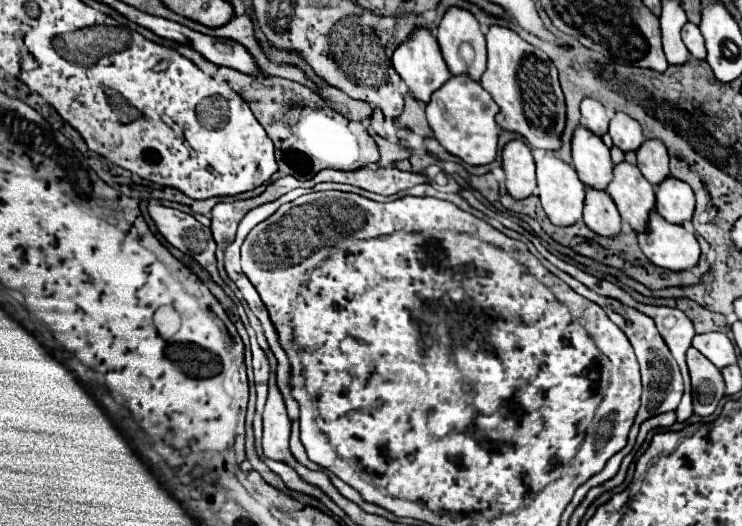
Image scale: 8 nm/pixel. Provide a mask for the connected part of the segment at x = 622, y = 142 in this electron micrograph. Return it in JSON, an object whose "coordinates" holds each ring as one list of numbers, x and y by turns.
{"coordinates":[[615,113,615,117,611,119,609,135,613,139,613,145,617,145,623,153,637,151,639,145,645,141,639,123,635,123,635,119,623,113]]}

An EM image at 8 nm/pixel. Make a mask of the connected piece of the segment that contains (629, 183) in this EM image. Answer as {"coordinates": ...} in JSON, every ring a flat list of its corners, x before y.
{"coordinates":[[627,161,615,165,607,193,623,221,627,221,635,233,649,233,649,213,655,209,655,191,635,165]]}

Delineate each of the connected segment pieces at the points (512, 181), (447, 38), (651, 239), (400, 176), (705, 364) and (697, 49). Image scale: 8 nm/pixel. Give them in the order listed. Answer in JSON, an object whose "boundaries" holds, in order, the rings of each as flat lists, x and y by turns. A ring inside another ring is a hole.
{"boundaries":[[[515,139,515,141,505,145,505,149,503,149,503,171,507,177,507,181,505,181,507,193,513,199,521,201,521,199,535,193,535,187,537,187,537,183,535,183,535,161,533,161,533,155,531,155,531,151,523,139]],[[451,7,437,27,437,43,451,75,469,75,469,79,473,81,481,79,487,59,485,35,481,31,481,25,469,11],[463,43,469,43,475,51,475,59,471,63,466,63,460,55]],[[651,213,651,235,637,235,645,257,671,273,687,271,699,263,697,237,683,227,673,227,659,213]],[[395,167,389,169,359,169,355,171,355,187,371,191,371,193,381,193,381,195,395,195,403,189,415,187,419,183,425,183,425,177,419,173,405,173]],[[695,347,687,351,687,367,693,385,693,411,699,417,709,417,715,413,725,393,721,371]],[[685,23,685,27,681,29,681,39,685,43,685,47,689,49,689,53,695,57,695,59,705,59,705,45,703,45,703,37,701,37,701,31,697,25,693,23]]]}

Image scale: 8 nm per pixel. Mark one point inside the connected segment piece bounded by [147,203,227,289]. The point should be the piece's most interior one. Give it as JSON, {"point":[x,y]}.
{"point":[181,230]}

